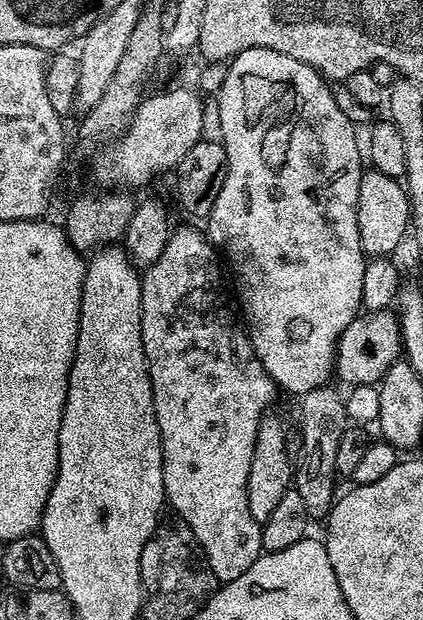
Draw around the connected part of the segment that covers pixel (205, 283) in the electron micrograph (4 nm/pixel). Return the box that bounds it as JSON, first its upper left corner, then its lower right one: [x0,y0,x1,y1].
[140,228,278,582]

